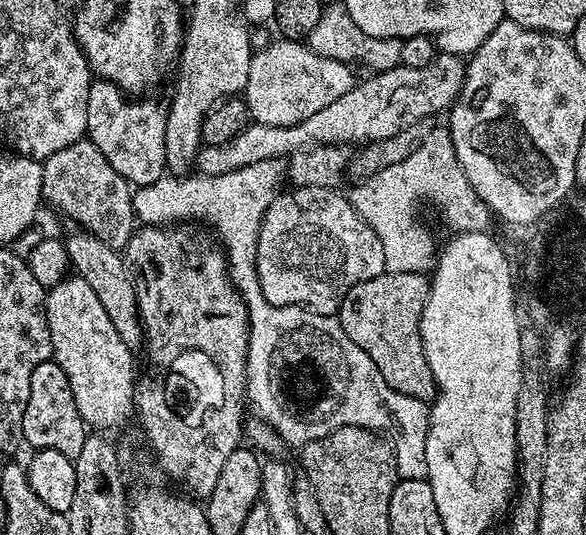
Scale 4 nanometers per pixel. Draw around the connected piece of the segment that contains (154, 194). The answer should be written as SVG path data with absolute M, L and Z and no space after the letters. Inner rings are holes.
M266 159L265 161L253 161L253 165L245 165L233 169L229 173L217 173L216 175L205 175L202 173L191 173L183 178L164 177L157 180L153 185L145 185L144 187L134 188L131 200L133 201L133 209L135 210L135 218L143 225L171 225L176 221L174 219L191 219L194 215L200 215L203 219L208 219L215 226L215 231L219 234L218 242L225 248L227 257L227 265L231 273L231 284L239 289L239 295L243 298L243 303L247 307L247 320L251 328L249 329L249 345L247 346L247 394L250 404L251 401L255 405L258 418L263 419L283 438L284 444L295 446L295 449L302 448L304 443L325 437L329 433L333 433L338 427L368 427L370 431L382 433L384 436L399 435L393 439L395 449L395 464L399 470L400 476L404 479L426 479L427 478L427 461L425 459L425 437L427 436L427 416L429 407L422 399L414 399L405 393L397 393L397 389L393 389L385 381L385 377L381 377L381 373L377 369L377 365L373 365L373 361L369 357L369 353L365 353L365 349L361 349L357 345L353 345L353 341L349 341L349 337L345 333L345 329L339 324L335 315L322 315L316 311L305 307L274 307L269 301L265 301L265 297L261 293L261 281L257 277L257 269L255 262L257 261L257 241L259 240L259 230L263 224L263 214L269 209L269 205L273 205L275 196L280 194L281 188L285 183L285 163L281 159Z

